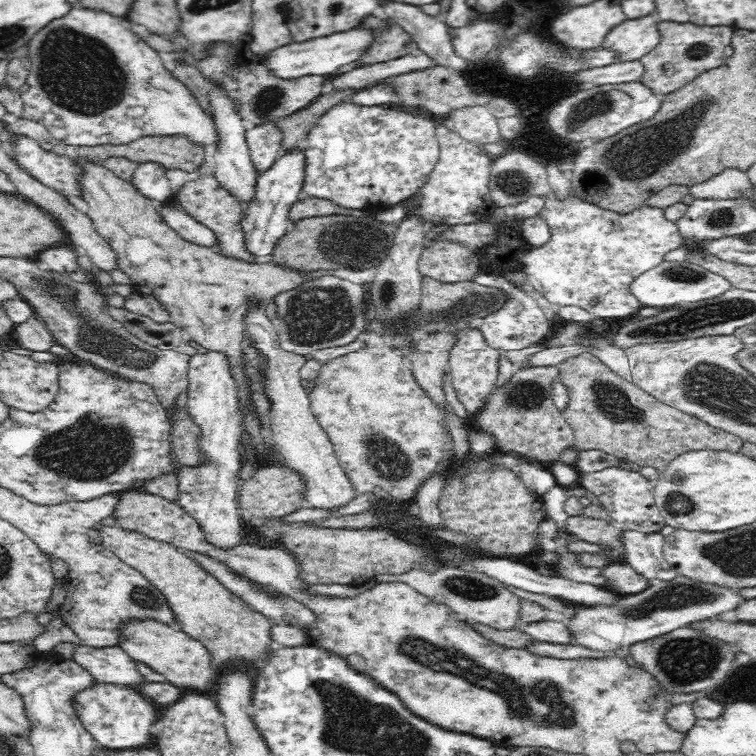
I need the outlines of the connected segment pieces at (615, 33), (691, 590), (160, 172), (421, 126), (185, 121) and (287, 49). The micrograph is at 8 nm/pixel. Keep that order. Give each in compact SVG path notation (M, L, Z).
M651 15L626 19L605 37L602 47L617 53L617 62L639 61L661 40L657 25Z
M678 575L678 578L660 582L658 586L649 587L640 594L620 596L610 606L578 605L576 616L568 622L568 631L572 635L572 644L614 654L620 649L626 651L633 644L686 627L690 622L713 618L727 610L734 611L744 601L738 591Z
M143 161L135 168L131 183L147 198L159 204L173 198L167 169L154 161Z
M340 102L309 130L302 151L305 160L303 191L345 209L383 210L416 194L439 161L440 147L432 120Z
M76 6L67 18L53 20L43 30L40 30L30 40L27 47L30 72L24 79L24 84L18 90L24 104L23 116L28 120L35 120L43 124L56 140L74 146L89 147L126 144L143 136L184 135L192 143L199 144L199 146L218 142L217 128L214 127L213 117L210 113L198 105L193 92L185 84L182 84L182 81L176 79L173 73L168 73L158 55L158 51L152 49L140 36L135 35L132 30L128 30L127 20L123 17L118 18L114 14L100 12L100 10L98 12L90 12L90 10L86 10L86 7Z
M359 27L348 29L347 32L332 33L330 36L319 37L306 42L291 42L266 54L266 64L274 76L284 80L310 75L332 77L332 74L340 66L358 60L364 54L366 48L376 39L376 36L376 30L370 30L368 27Z

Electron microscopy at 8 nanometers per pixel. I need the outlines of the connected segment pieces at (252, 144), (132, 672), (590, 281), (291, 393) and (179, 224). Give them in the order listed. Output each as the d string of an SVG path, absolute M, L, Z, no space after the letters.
M273 123L256 125L245 132L251 161L258 175L271 169L285 153L282 146L282 131Z
M80 644L74 648L72 658L98 683L126 686L145 680L136 669L137 662L119 645L96 648Z
M553 192L543 200L544 207L538 212L548 223L550 238L542 247L531 249L523 257L521 272L524 272L528 285L552 302L562 306L580 306L602 319L633 316L641 309L638 299L630 292L630 286L643 272L657 267L664 262L664 257L672 250L683 246L681 233L677 224L665 217L664 209L644 204L634 212L622 215L590 204L573 194L559 198Z
M257 303L245 315L245 340L260 352L264 366L259 371L262 389L266 400L270 401L268 410L269 439L278 458L288 469L293 469L305 481L305 498L315 510L340 510L346 507L357 494L351 480L335 456L334 445L330 437L319 425L311 411L309 394L304 391L305 382L300 368L307 361L304 355L282 350L279 346L277 322L266 315L266 303Z
M158 205L165 223L170 225L182 238L200 244L201 246L214 248L216 235L213 230L198 222L184 210L177 210L173 205Z

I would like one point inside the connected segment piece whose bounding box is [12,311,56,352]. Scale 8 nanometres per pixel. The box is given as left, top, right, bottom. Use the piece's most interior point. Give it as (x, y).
(33, 335)

